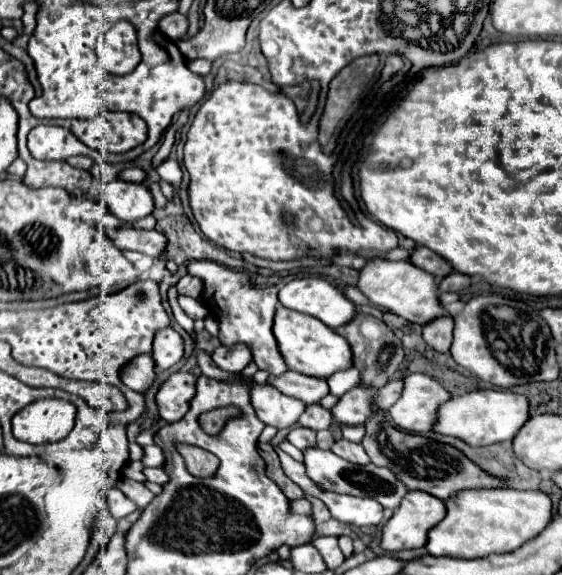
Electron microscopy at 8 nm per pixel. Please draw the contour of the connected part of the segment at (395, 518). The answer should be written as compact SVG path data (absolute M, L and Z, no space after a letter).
M409 490L405 498L401 500L401 506L395 510L391 520L383 524L383 540L381 546L385 550L397 552L401 548L421 548L427 544L427 532L441 520L445 518L445 502L419 490Z

